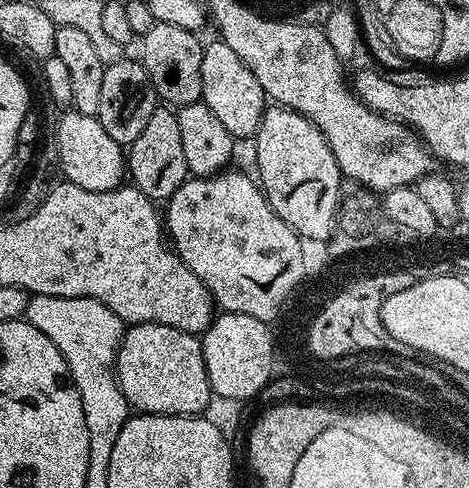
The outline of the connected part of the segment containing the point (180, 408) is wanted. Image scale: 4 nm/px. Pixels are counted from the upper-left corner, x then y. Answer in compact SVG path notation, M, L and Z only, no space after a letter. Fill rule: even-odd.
M137 323L128 326L119 342L115 376L128 404L139 413L202 416L207 402L213 399L200 336L169 325Z

